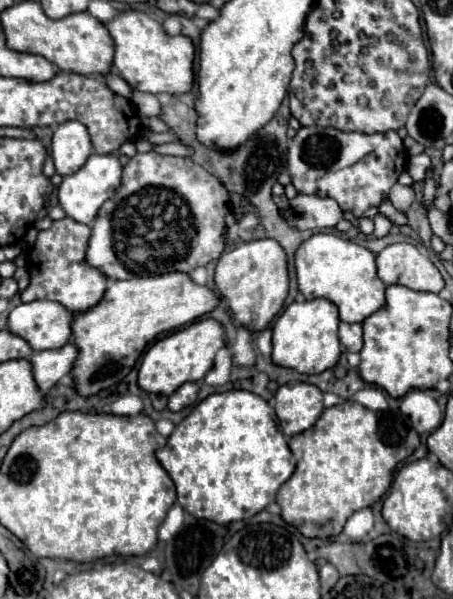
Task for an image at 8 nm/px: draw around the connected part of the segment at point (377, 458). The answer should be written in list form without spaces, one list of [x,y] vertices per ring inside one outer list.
[[[344,401],[336,407],[324,409],[322,417],[316,421],[314,427],[290,439],[290,451],[294,453],[298,465],[294,475],[280,487],[276,501],[282,507],[282,519],[288,525],[294,525],[304,537],[318,537],[318,539],[330,539],[340,535],[346,519],[354,511],[362,507],[372,507],[378,499],[382,499],[392,483],[392,473],[398,463],[390,447],[386,447],[378,439],[376,413],[362,407],[356,401]]]

